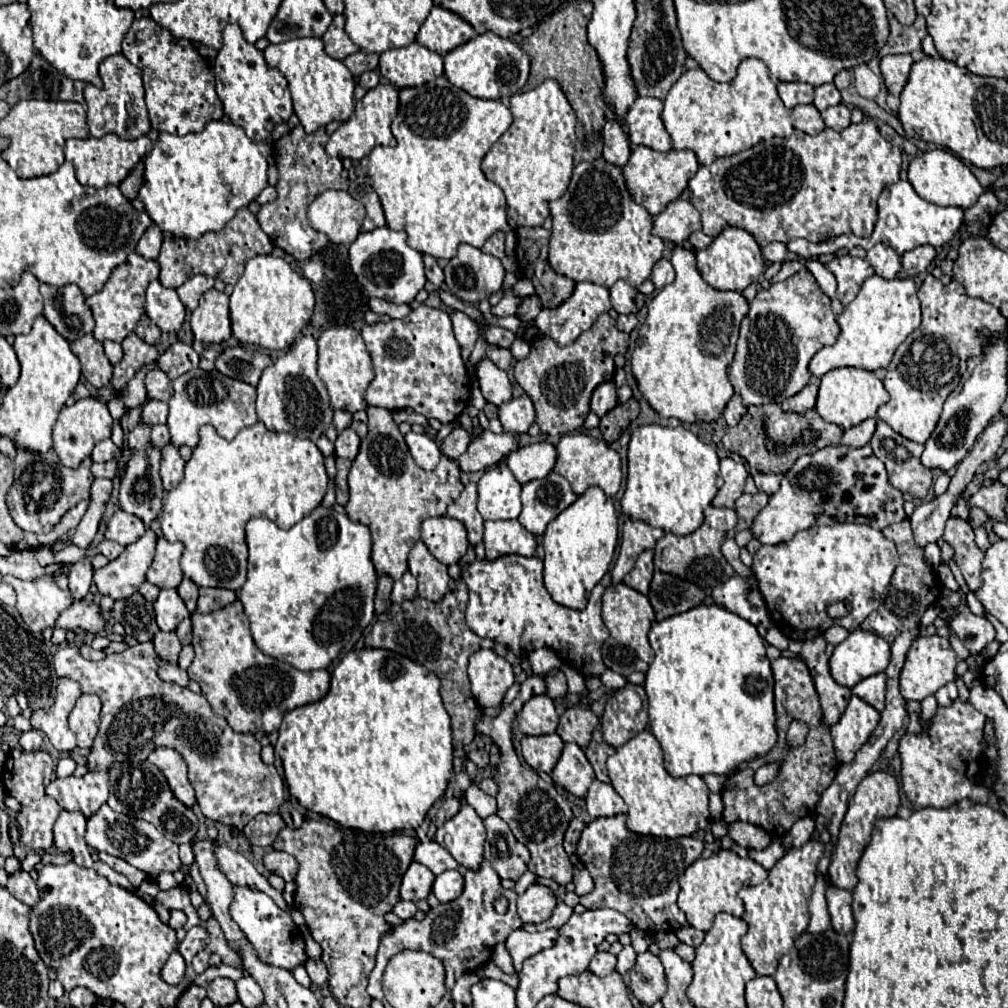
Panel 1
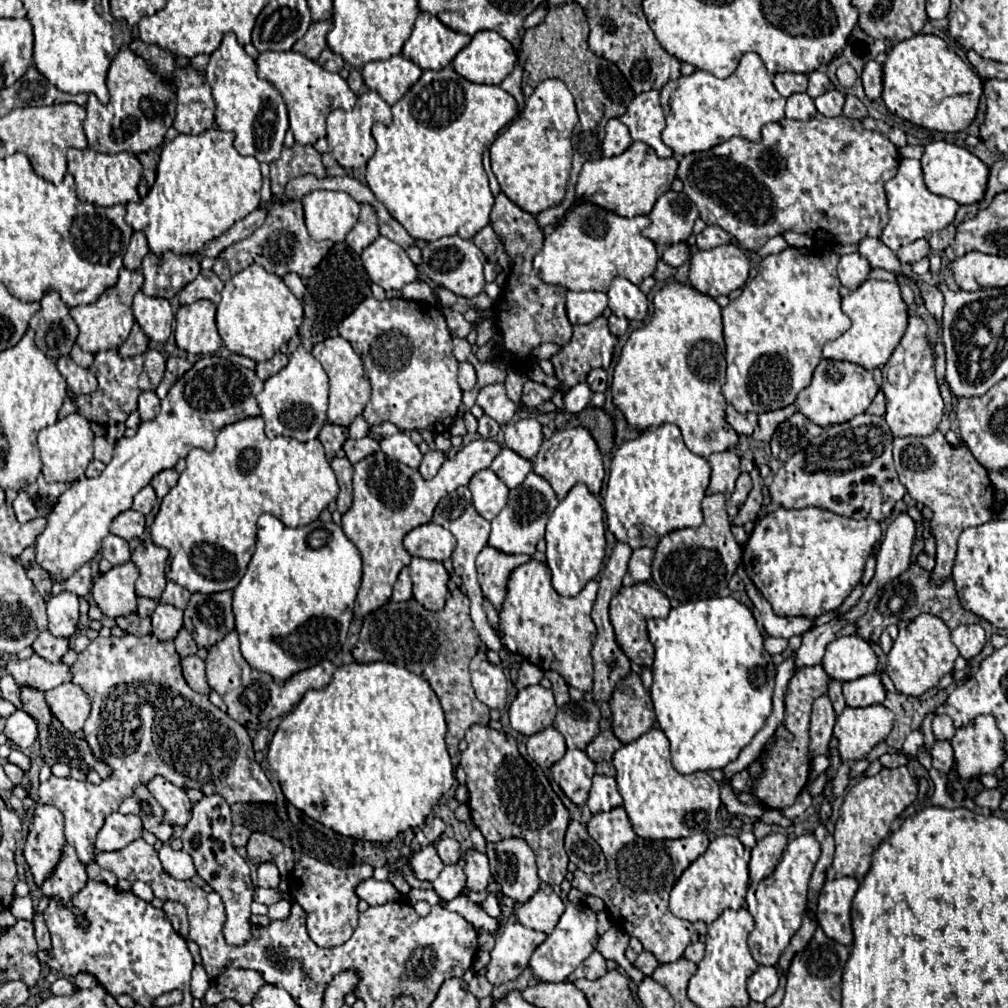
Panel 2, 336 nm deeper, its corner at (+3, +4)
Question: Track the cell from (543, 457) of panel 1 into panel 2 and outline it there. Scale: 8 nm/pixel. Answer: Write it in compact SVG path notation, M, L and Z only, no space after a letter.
M504 447L504 449L496 455L496 459L492 461L490 469L492 469L510 489L514 489L514 487L518 487L518 485L526 479L526 475L532 471L532 463L530 463L528 459L520 457L518 453L514 453L512 449Z

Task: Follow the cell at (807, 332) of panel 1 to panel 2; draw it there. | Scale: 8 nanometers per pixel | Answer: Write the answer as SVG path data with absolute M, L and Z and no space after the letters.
M786 247L778 255L764 257L758 267L758 275L744 285L742 295L722 309L728 363L722 393L738 413L764 413L794 403L796 395L810 385L812 373L822 361L824 343L828 339L840 337L850 327L848 315L844 315L840 309L840 279L836 275L838 261L840 255L830 249Z

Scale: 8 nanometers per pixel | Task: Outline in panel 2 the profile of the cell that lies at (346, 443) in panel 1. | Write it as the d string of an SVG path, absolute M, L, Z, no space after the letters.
M366 435L362 439L348 439L344 443L344 453L350 459L350 463L358 463L360 459L376 453L378 449L380 449L380 443L370 435Z

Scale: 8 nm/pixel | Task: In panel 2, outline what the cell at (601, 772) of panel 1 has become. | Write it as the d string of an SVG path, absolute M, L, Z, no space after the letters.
M602 719L600 721L600 733L594 737L594 741L586 747L588 757L596 765L596 773L614 773L612 769L612 755L616 749L620 749L622 743L616 739L616 735L610 729L610 721Z

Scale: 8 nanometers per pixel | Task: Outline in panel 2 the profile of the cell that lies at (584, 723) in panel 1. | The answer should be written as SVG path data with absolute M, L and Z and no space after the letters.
M568 701L558 709L554 727L564 735L568 749L586 749L598 733L600 709L594 701Z

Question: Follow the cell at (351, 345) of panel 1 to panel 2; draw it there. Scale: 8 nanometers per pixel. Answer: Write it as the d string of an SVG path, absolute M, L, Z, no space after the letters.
M330 337L318 345L314 345L312 355L322 363L328 379L330 379L330 403L328 403L328 421L334 425L348 427L356 415L364 411L364 405L370 399L370 381L364 373L364 365L360 355L350 347L344 337Z

